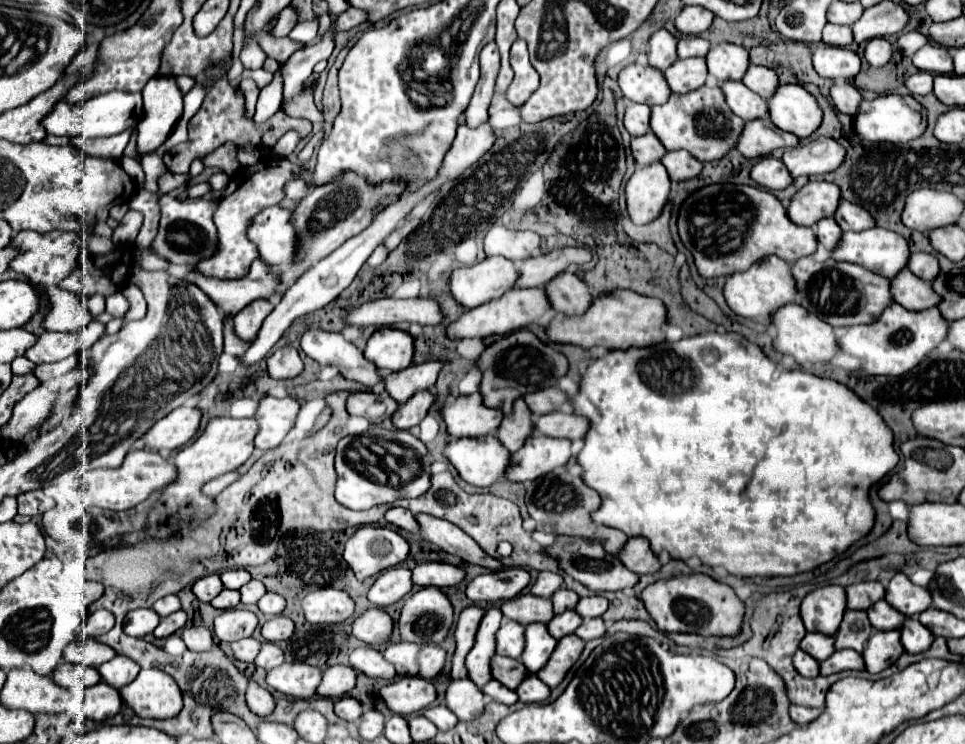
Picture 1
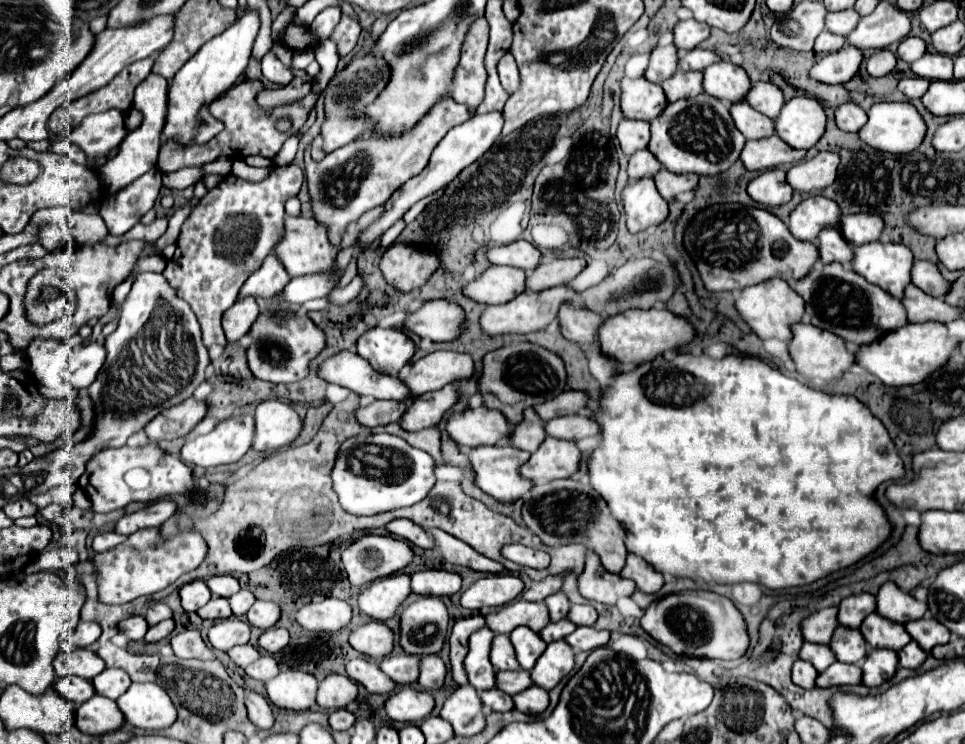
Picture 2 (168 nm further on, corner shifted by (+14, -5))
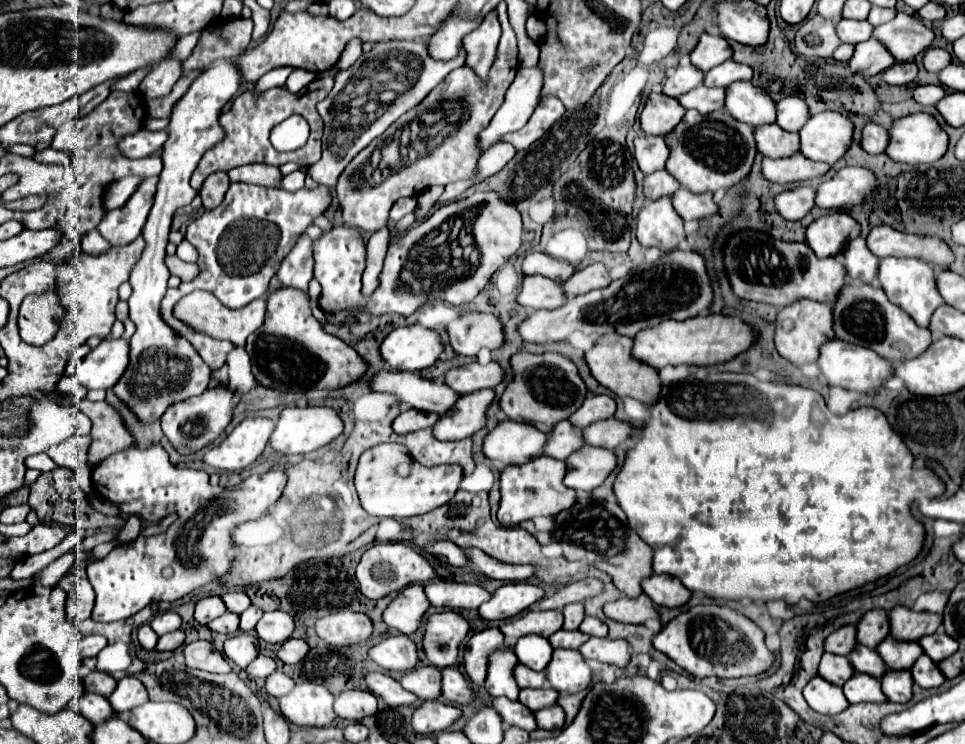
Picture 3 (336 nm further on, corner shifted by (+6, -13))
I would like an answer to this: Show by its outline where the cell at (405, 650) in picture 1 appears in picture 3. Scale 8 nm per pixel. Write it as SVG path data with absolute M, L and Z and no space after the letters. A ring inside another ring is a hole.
M416 666L400 676L400 684L420 700L436 700L440 696L440 670L436 666Z

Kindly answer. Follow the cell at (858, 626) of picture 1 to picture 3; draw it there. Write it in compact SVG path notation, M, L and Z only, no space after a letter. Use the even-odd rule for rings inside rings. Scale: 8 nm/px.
M862 644L854 646L854 650L848 654L848 660L856 672L864 672L874 678L880 678L886 668L884 660L880 660L880 656L876 656L876 650L862 646Z

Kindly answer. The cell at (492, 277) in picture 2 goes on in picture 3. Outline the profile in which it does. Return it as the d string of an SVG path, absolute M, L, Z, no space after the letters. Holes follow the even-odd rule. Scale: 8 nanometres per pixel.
M524 276L522 288L516 294L516 302L526 310L558 308L564 300L566 298L560 292L560 284L544 276Z

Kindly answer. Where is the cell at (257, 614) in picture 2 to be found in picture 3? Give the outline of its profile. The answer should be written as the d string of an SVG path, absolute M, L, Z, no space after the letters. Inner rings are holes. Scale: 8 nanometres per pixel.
M274 610L274 612L264 612L264 616L260 618L260 622L256 624L256 632L262 640L276 644L276 642L284 642L292 636L294 630L294 622L292 616L282 612L282 610Z

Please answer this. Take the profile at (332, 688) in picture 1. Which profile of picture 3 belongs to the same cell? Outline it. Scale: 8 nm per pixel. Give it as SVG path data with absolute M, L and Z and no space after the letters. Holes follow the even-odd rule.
M344 690L340 696L336 696L334 712L338 718L358 722L376 712L376 696L368 690Z

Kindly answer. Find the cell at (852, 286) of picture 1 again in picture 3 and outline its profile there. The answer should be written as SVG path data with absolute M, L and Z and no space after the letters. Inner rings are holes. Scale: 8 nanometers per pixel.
M850 282L844 284L832 306L832 316L834 316L836 338L856 346L870 348L876 354L890 360L892 364L896 360L920 356L920 352L924 352L932 342L932 334L928 332L928 328L920 328L904 310L892 304L880 286L870 286L870 284L858 286Z

